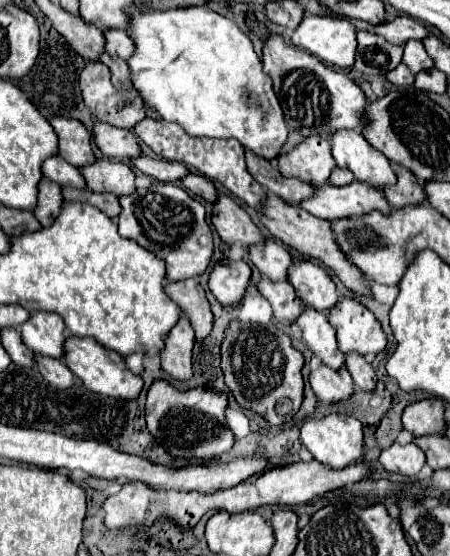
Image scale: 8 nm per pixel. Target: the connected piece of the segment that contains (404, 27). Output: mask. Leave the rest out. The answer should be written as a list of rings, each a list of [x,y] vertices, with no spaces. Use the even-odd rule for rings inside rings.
[[[397,16],[393,20],[381,22],[379,26],[371,26],[369,22],[359,22],[355,18],[343,18],[343,20],[351,22],[357,30],[367,30],[367,32],[373,32],[373,34],[381,34],[391,44],[405,44],[411,38],[419,40],[419,38],[429,36],[429,30],[425,28],[425,24],[421,24],[417,20],[411,20],[409,16]]]

